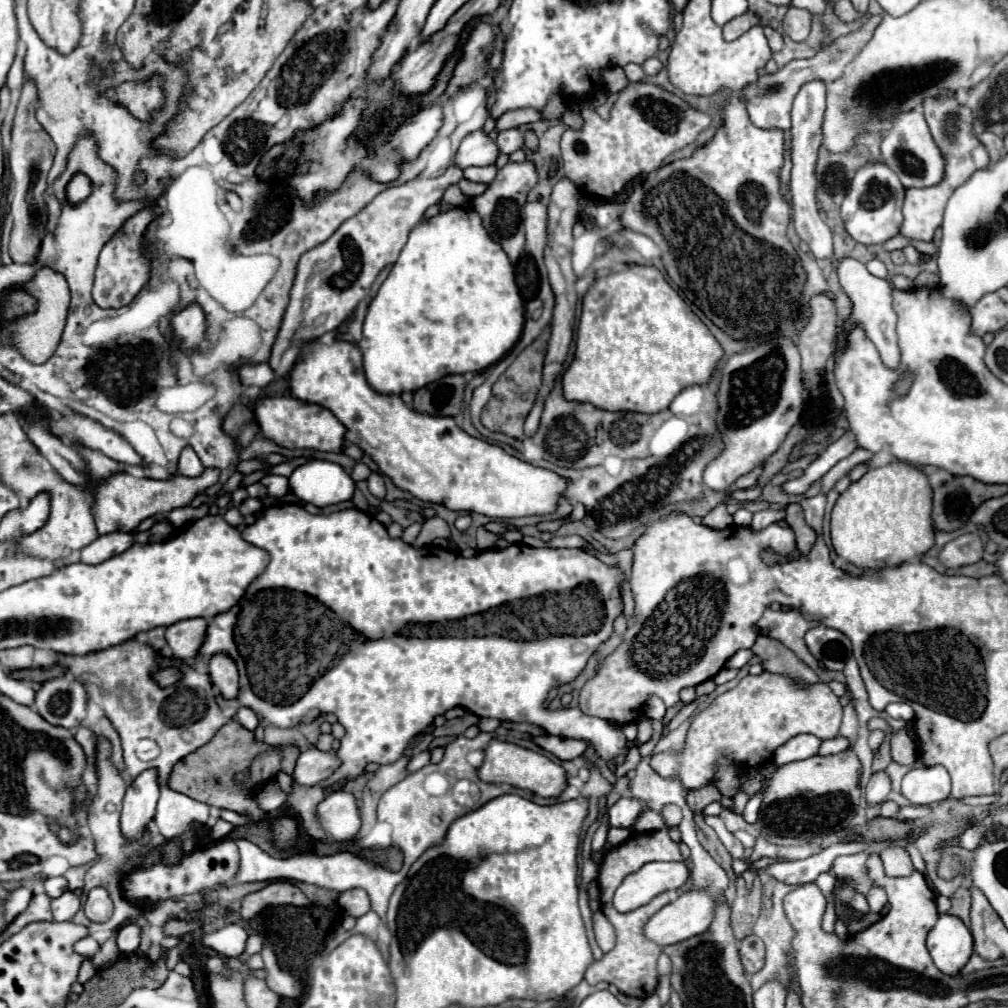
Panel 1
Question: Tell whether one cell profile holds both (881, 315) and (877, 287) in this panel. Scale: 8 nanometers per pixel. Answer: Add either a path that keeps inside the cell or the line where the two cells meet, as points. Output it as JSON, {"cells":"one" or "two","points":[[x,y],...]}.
{"cells":"one","points":[[870,301]]}

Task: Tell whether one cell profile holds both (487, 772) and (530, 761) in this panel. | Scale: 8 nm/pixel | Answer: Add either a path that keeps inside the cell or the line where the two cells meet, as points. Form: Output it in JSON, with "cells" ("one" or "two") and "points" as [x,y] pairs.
{"cells":"one","points":[[510,770]]}

